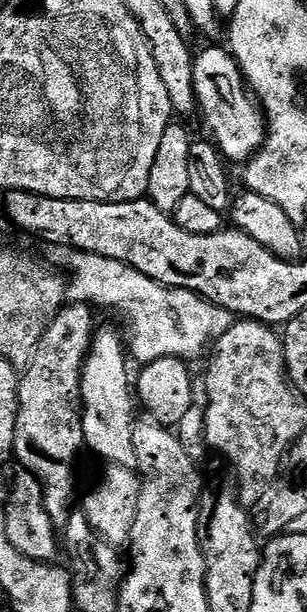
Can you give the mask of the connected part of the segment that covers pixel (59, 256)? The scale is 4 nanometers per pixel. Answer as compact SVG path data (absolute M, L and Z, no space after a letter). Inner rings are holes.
M60 246L54 247L50 252L53 253L47 257L48 263L63 270L67 277L67 296L72 303L90 306L102 304L105 308L114 308L133 327L129 336L127 332L127 348L132 359L138 360L138 365L144 366L159 358L171 358L172 356L177 356L186 362L192 361L192 356L199 355L205 347L208 349L227 330L231 330L231 326L235 323L234 313L220 308L218 304L205 300L195 292L163 286L159 282L147 278L147 274L139 274L139 270L135 270L123 262L115 262L111 258L103 258L99 254L79 252Z

